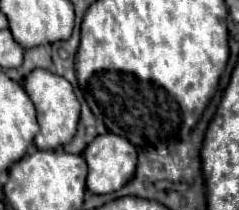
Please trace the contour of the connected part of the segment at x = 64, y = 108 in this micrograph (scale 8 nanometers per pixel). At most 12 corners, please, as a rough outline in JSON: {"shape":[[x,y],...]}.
{"shape":[[34,69],[22,81],[36,105],[38,149],[72,141],[80,103],[72,85]]}

